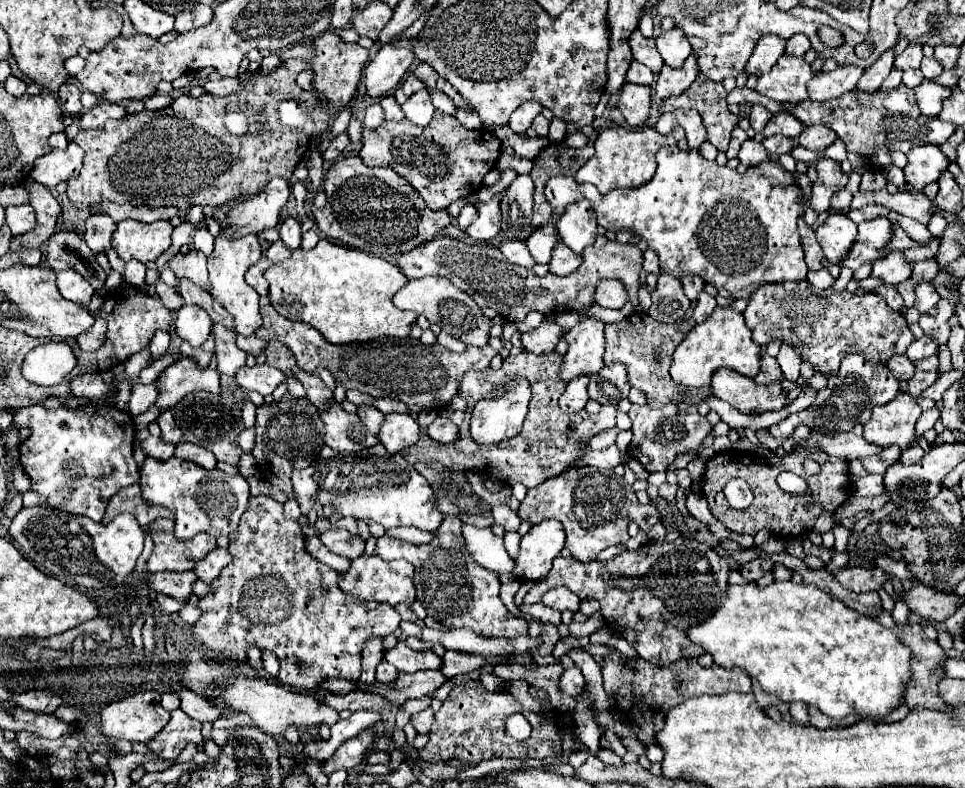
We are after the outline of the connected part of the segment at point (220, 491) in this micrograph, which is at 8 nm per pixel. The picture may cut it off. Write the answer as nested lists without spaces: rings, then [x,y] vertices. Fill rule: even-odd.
[[[175,456],[167,462],[145,458],[139,484],[143,498],[149,504],[161,504],[175,514],[174,535],[177,540],[191,540],[199,532],[207,532],[215,538],[233,534],[249,502],[249,484],[241,474],[227,476],[219,470],[205,470]]]

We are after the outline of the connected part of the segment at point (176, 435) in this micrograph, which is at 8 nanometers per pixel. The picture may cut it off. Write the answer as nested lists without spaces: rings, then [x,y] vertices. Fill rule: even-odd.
[[[167,410],[163,414],[159,414],[157,418],[157,424],[161,426],[161,438],[169,444],[179,444],[181,438],[183,438],[183,432],[177,428],[175,420],[173,420],[173,414]]]

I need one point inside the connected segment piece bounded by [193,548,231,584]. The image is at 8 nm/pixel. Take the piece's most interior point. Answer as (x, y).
(207, 569)

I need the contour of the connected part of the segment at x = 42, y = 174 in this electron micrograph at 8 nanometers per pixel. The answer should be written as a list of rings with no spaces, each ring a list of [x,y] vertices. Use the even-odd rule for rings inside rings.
[[[69,140],[67,150],[53,150],[37,158],[29,176],[47,188],[55,188],[59,182],[65,182],[79,174],[83,154],[83,148]]]

